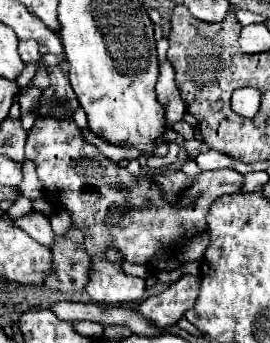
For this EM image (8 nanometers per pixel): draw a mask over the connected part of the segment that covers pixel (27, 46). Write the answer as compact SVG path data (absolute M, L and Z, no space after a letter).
M28 39L28 41L20 41L20 45L18 45L18 49L20 49L20 57L22 57L22 61L24 63L38 63L38 67L42 67L42 55L38 53L38 45L34 43L34 39Z

